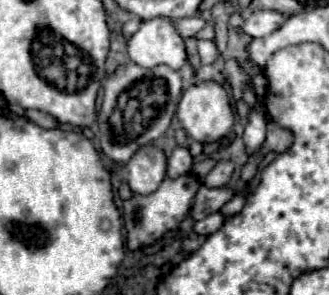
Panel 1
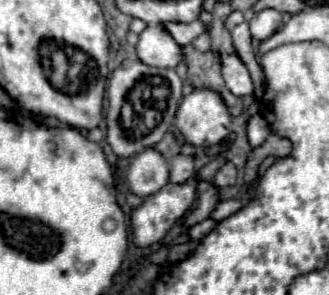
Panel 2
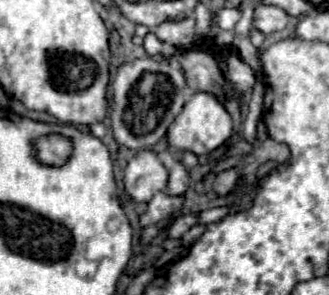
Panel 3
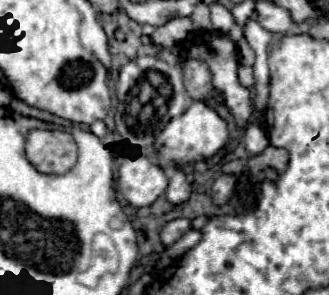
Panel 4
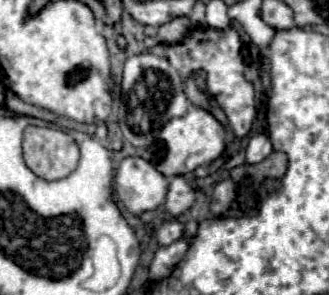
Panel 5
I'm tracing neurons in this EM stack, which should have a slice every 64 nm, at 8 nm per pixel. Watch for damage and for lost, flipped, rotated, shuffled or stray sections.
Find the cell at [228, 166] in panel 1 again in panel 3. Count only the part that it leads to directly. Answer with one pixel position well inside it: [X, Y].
[224, 183]

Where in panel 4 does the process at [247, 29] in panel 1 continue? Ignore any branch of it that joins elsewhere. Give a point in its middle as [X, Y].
[276, 19]

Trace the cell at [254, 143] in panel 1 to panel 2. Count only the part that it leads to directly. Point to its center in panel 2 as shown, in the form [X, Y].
[258, 132]

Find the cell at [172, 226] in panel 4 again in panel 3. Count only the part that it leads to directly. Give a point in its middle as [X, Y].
[181, 226]

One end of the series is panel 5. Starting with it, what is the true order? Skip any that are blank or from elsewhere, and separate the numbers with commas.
5, 4, 3, 2, 1

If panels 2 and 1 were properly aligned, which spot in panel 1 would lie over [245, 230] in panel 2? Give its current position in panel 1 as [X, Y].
[245, 231]

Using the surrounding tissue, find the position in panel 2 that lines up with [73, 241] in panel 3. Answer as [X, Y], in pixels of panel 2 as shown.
[71, 242]

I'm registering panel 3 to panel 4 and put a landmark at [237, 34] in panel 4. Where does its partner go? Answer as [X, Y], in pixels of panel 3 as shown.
[236, 32]

